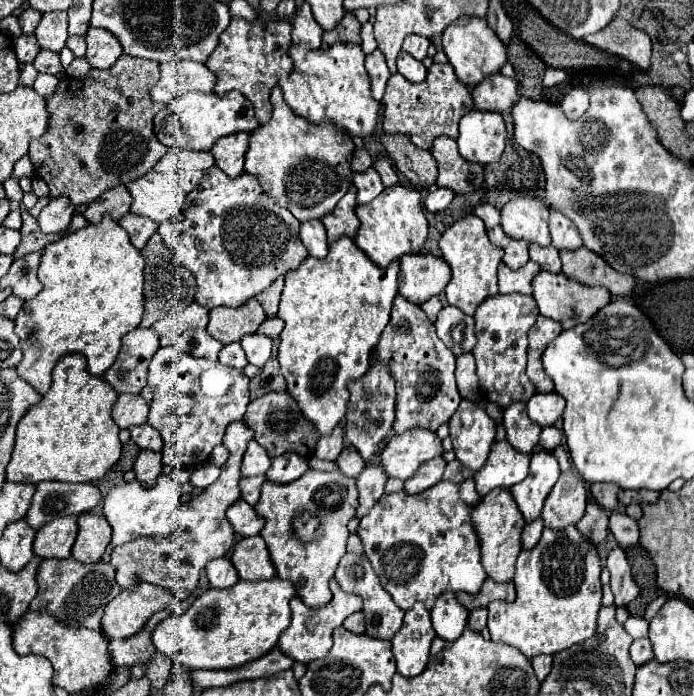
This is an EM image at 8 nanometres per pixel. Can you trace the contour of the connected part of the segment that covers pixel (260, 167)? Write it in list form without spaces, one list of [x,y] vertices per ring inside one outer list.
[[[280,86],[272,88],[270,100],[272,120],[250,134],[244,170],[254,174],[264,192],[288,208],[300,222],[322,218],[334,210],[338,200],[352,186],[352,138],[336,124],[310,124],[294,114],[284,102]]]

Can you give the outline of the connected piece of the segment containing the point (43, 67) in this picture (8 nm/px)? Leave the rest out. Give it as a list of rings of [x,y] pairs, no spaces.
[[[40,50],[36,60],[34,60],[34,68],[38,72],[46,72],[46,74],[60,74],[62,62],[60,62],[60,54],[58,52],[50,52],[50,50]]]

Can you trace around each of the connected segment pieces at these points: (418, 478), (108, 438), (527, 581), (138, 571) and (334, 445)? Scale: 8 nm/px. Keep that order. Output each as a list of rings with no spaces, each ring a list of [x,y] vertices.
[[[436,456],[434,460],[428,460],[426,464],[422,464],[422,468],[418,468],[418,472],[410,480],[406,480],[404,490],[408,494],[414,494],[414,492],[422,492],[422,490],[438,484],[442,480],[444,468],[446,468],[446,462],[444,462],[442,456]]]
[[[62,356],[54,366],[50,390],[18,422],[16,446],[6,468],[6,480],[30,484],[38,484],[42,480],[100,480],[122,454],[122,444],[118,440],[120,428],[110,416],[116,398],[116,390],[106,384],[104,378],[90,376],[86,370],[86,356]]]
[[[576,526],[564,530],[544,528],[540,542],[532,550],[522,550],[516,560],[516,600],[488,604],[488,630],[492,640],[518,648],[526,658],[540,654],[558,654],[574,644],[582,644],[596,632],[596,618],[602,606],[600,570],[600,556],[596,548],[592,550],[590,540],[586,540],[586,536],[576,530]]]
[[[242,420],[228,424],[224,434],[224,446],[230,450],[230,456],[222,466],[222,474],[218,482],[214,482],[204,490],[202,496],[194,496],[188,504],[182,504],[180,526],[176,528],[176,532],[172,532],[170,536],[136,538],[112,550],[110,564],[116,568],[116,582],[120,584],[120,588],[130,588],[140,582],[150,582],[168,588],[178,600],[186,600],[194,592],[198,584],[198,576],[204,570],[204,566],[210,560],[228,554],[228,550],[234,544],[234,530],[232,524],[226,520],[226,510],[230,504],[234,504],[240,498],[240,488],[238,488],[238,482],[242,480],[240,462],[252,438],[254,432],[250,432],[250,428],[246,428]]]
[[[336,426],[334,432],[330,432],[330,436],[324,436],[318,440],[314,456],[322,460],[334,460],[342,452],[342,448],[344,448],[344,430],[342,426]]]

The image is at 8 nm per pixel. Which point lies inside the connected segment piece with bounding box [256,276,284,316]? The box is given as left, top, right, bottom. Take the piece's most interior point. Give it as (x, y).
(269, 299)

